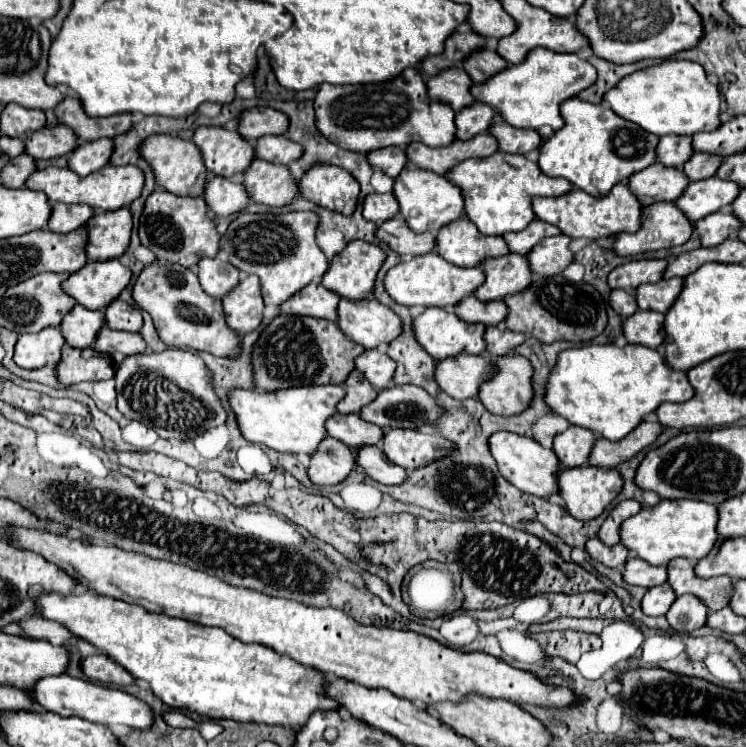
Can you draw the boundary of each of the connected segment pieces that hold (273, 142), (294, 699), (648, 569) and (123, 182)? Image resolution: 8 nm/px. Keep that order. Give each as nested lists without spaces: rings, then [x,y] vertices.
[[[264,136],[256,140],[256,156],[272,164],[290,164],[304,154],[302,146],[286,136]]]
[[[40,586],[30,588],[30,598],[34,600],[36,614],[54,620],[68,628],[74,636],[90,642],[102,650],[110,660],[128,670],[136,680],[150,684],[152,692],[170,708],[188,708],[192,712],[212,716],[212,718],[232,718],[240,722],[260,722],[260,724],[278,724],[288,728],[302,726],[312,710],[338,710],[340,706],[326,698],[324,682],[326,678],[302,664],[296,664],[292,658],[274,652],[272,648],[260,644],[244,644],[238,638],[232,638],[220,628],[196,626],[194,622],[184,622],[182,618],[168,618],[166,614],[152,614],[138,604],[128,604],[116,598],[100,596],[92,590],[78,594],[58,594],[46,592]]]
[[[634,556],[628,558],[628,562],[622,570],[622,576],[628,584],[644,586],[644,588],[652,588],[652,586],[664,584],[668,580],[666,566],[652,566],[648,562],[644,562],[642,558],[634,558]]]
[[[48,166],[44,170],[36,170],[36,174],[32,174],[28,178],[26,188],[46,192],[46,196],[50,198],[50,204],[54,204],[54,202],[90,204],[96,210],[112,212],[112,210],[130,206],[136,198],[140,198],[142,188],[144,188],[144,172],[138,166],[106,166],[104,170],[98,170],[96,174],[82,178],[68,168]]]

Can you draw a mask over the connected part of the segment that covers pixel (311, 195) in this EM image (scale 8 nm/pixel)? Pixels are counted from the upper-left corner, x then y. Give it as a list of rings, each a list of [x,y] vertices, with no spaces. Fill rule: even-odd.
[[[314,166],[300,180],[300,194],[314,204],[350,216],[356,210],[360,186],[338,166]]]

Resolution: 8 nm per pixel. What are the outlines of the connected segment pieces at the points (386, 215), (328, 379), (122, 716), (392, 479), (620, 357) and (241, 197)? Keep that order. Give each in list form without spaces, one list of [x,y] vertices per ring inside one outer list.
[[[392,192],[370,194],[364,200],[364,212],[362,214],[364,214],[364,218],[368,218],[376,224],[382,224],[382,222],[394,218],[398,212],[400,212],[400,208],[398,208],[396,196]]]
[[[280,314],[262,332],[254,346],[252,366],[256,386],[266,392],[276,392],[292,386],[318,386],[318,384],[344,384],[354,370],[354,358],[364,348],[352,342],[334,322],[310,316]]]
[[[68,674],[40,678],[26,692],[46,712],[54,712],[54,714],[60,714],[60,716],[78,716],[78,718],[84,718],[84,720],[90,720],[90,722],[96,722],[96,724],[104,724],[104,726],[124,724],[124,726],[140,728],[140,730],[144,730],[152,724],[150,706],[146,706],[138,698],[130,696],[128,692],[118,690],[118,688],[108,688],[108,686],[102,686],[102,684],[96,684],[96,682],[86,682],[86,680],[80,680],[80,678],[72,678]]]
[[[364,446],[364,450],[358,450],[358,466],[362,466],[372,480],[386,486],[400,486],[408,478],[408,472],[388,462],[378,446]]]
[[[586,344],[564,350],[546,388],[546,402],[558,416],[612,442],[630,434],[660,404],[684,402],[694,396],[686,372],[672,370],[658,350],[640,344],[626,344],[624,348],[616,344]]]
[[[210,176],[206,190],[204,190],[204,200],[208,202],[208,208],[216,216],[230,216],[246,210],[250,204],[250,196],[244,188],[244,184],[238,180],[228,180],[222,176]]]

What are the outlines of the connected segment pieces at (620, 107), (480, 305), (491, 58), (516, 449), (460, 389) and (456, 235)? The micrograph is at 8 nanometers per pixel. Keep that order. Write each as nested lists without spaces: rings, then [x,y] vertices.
[[[664,60],[648,70],[634,72],[622,78],[604,94],[610,108],[624,120],[636,122],[640,128],[656,134],[686,134],[692,136],[704,130],[716,130],[720,122],[720,90],[706,80],[700,64],[690,60]]]
[[[476,296],[464,298],[464,302],[460,302],[460,306],[456,306],[454,310],[466,322],[480,322],[480,324],[486,324],[486,326],[498,326],[508,316],[506,302],[502,302],[502,300],[480,302]]]
[[[478,50],[468,60],[464,60],[462,68],[468,72],[468,76],[474,80],[474,84],[484,84],[488,78],[492,78],[498,70],[504,70],[508,62],[496,54],[496,50]]]
[[[512,432],[494,434],[490,438],[490,450],[492,450],[494,460],[498,462],[500,474],[510,484],[520,488],[522,492],[538,496],[538,498],[550,498],[550,496],[558,494],[558,474],[562,470],[562,464],[556,458],[554,450],[540,446],[534,438],[518,436],[518,434],[512,434]]]
[[[460,354],[436,364],[436,382],[452,398],[476,398],[480,386],[496,374],[496,362],[490,356]]]
[[[456,220],[444,226],[436,238],[436,250],[456,266],[480,266],[488,258],[500,258],[510,252],[502,236],[484,236],[470,220]]]

